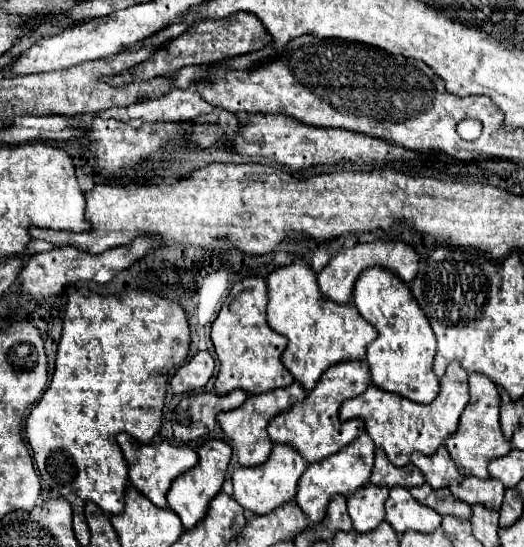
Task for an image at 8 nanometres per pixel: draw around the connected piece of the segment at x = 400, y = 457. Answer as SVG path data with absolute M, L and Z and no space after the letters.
M454 361L448 365L446 375L440 379L440 393L430 405L420 405L410 399L404 399L402 395L394 395L390 391L370 385L362 395L348 399L340 407L340 421L362 419L366 425L366 433L372 437L374 445L384 449L392 465L402 467L410 463L410 455L414 451L422 455L432 455L438 451L440 445L444 445L450 435L454 435L468 397L468 373L460 367L458 361Z

